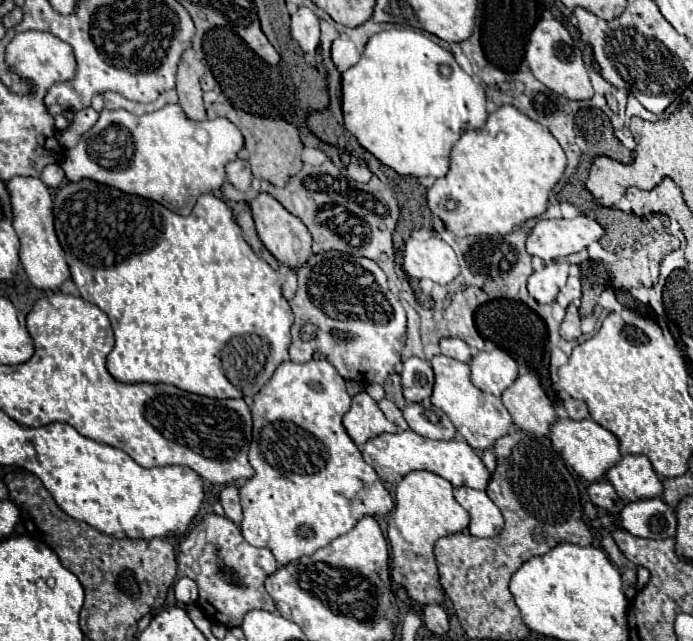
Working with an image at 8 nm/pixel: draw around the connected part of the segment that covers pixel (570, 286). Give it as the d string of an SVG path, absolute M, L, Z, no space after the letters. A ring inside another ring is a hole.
M570 276L566 285L559 291L557 302L562 305L565 298L571 298L571 304L577 304L580 296L582 296L581 279L579 277Z

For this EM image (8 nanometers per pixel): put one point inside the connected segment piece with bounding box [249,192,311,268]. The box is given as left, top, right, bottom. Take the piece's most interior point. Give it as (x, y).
(285, 236)

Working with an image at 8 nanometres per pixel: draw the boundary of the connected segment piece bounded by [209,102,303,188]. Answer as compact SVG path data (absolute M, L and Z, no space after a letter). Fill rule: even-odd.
M211 104L209 106L209 116L225 116L227 120L231 120L243 134L245 138L245 148L249 152L249 164L253 170L255 178L267 180L273 186L285 188L289 178L295 176L301 170L301 152L303 152L303 144L299 140L299 132L293 124L281 120L281 118L261 118L261 116L251 116L247 112L235 110L231 104Z

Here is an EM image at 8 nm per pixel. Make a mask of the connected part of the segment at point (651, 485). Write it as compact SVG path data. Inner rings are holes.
M623 456L605 474L623 502L635 502L641 498L661 496L663 486L657 478L647 456Z

